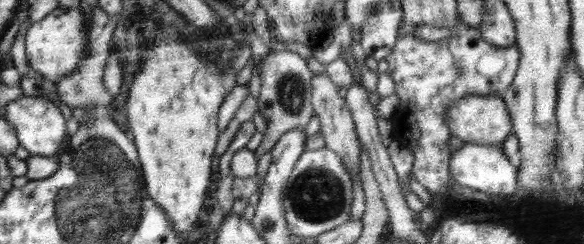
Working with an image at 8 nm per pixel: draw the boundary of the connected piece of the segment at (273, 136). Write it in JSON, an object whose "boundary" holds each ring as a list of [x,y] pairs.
{"boundary":[[[270,51],[266,59],[262,61],[261,90],[257,99],[259,111],[267,121],[266,133],[259,147],[254,150],[258,161],[264,153],[270,152],[276,145],[278,138],[292,128],[305,128],[314,109],[311,104],[311,81],[313,73],[308,68],[308,63],[294,51]]]}

